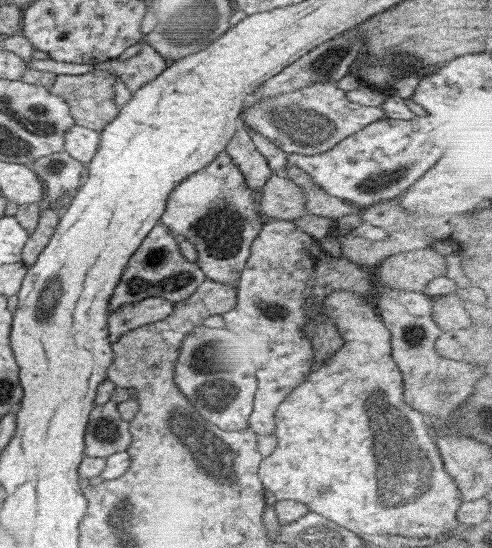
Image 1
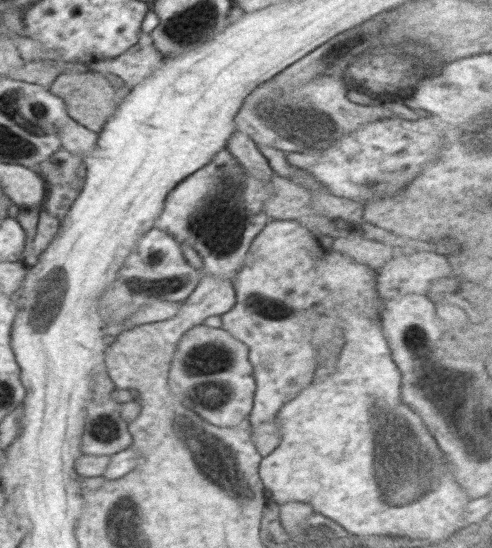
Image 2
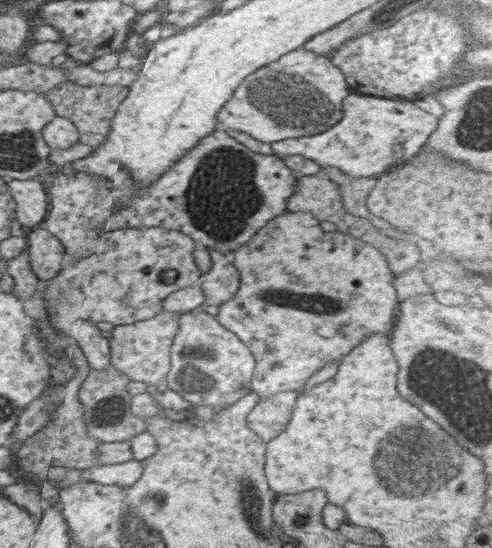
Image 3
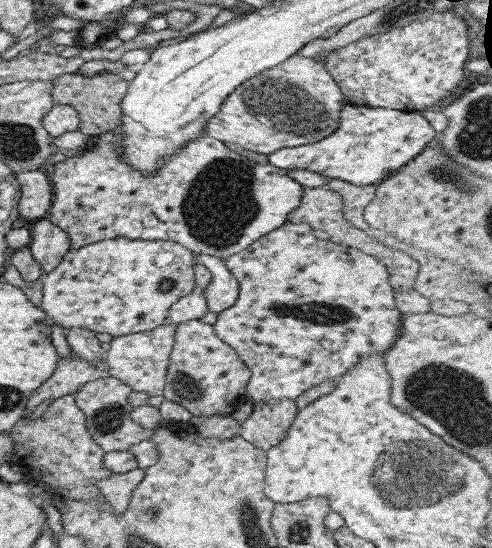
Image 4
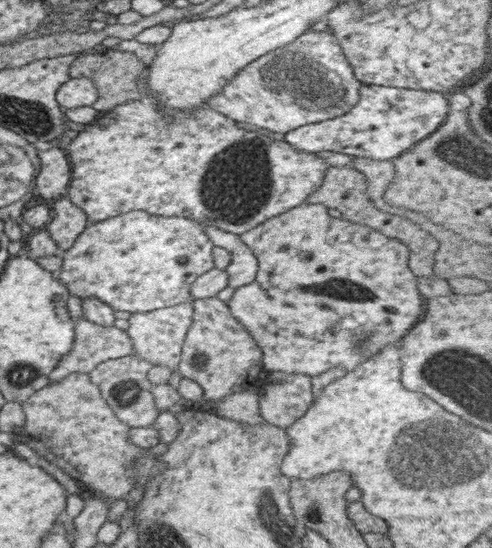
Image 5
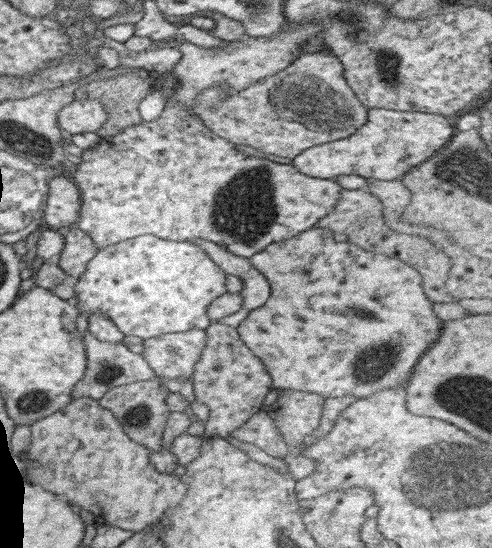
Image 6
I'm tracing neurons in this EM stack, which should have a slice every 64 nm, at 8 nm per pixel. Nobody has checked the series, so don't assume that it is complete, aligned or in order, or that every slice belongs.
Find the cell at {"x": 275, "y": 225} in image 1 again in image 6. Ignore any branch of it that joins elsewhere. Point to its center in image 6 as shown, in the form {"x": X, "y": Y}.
{"x": 340, "y": 321}

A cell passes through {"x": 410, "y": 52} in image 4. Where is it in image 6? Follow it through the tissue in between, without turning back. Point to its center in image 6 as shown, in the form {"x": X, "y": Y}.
{"x": 436, "y": 65}

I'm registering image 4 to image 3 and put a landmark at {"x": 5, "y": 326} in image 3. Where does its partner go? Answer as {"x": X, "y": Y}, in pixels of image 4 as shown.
{"x": 8, "y": 316}

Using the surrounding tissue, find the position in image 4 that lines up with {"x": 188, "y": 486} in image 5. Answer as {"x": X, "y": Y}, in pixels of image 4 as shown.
{"x": 173, "y": 509}

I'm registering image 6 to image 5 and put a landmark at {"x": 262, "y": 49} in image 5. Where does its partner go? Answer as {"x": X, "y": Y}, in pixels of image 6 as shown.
{"x": 268, "y": 72}

